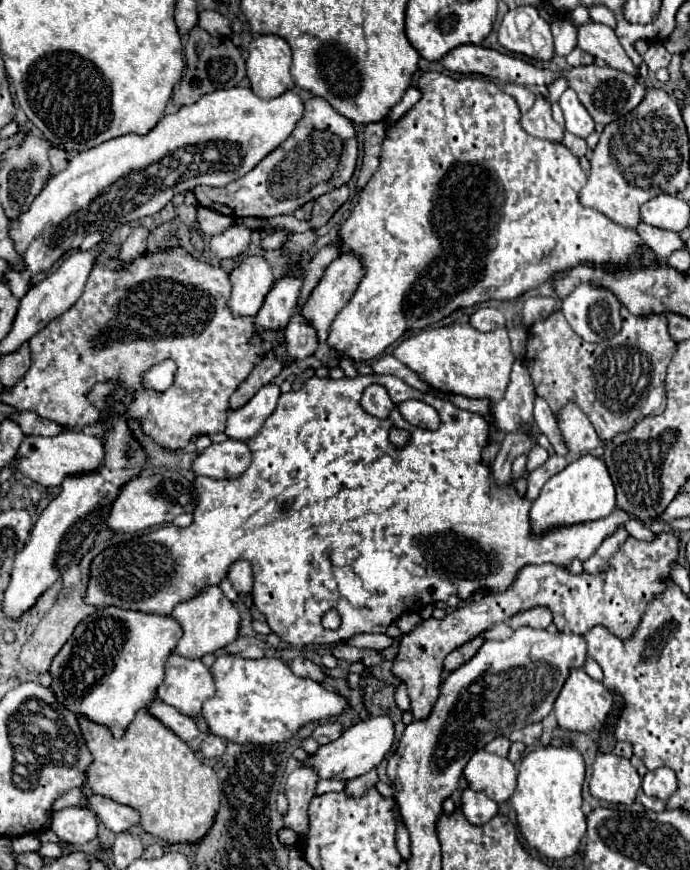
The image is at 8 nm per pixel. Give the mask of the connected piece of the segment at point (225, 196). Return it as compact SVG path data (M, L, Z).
M310 98L304 102L304 106L304 118L282 146L266 156L246 176L226 184L224 188L198 186L194 190L196 200L204 208L224 216L268 218L278 214L292 214L296 208L316 200L320 194L346 184L352 178L358 160L358 142L352 122L338 114L324 98Z

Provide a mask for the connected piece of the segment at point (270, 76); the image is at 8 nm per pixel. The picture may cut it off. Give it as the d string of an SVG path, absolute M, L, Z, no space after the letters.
M258 36L250 42L248 52L250 54L246 60L246 74L250 78L252 90L260 98L276 98L276 96L294 88L294 78L290 74L292 52L290 52L290 46L286 44L284 38L280 38L280 36Z

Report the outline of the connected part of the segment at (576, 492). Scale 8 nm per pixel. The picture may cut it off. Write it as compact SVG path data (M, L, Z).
M586 454L578 460L574 460L572 464L568 464L562 472L558 472L544 484L540 496L532 502L532 508L530 508L532 534L542 536L554 528L602 520L602 518L610 516L616 508L614 494L616 494L614 484L610 480L604 460Z

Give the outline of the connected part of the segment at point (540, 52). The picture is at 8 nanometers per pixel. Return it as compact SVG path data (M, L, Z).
M518 6L508 10L498 30L498 42L510 52L538 62L550 62L554 56L550 24L538 14L536 6Z

